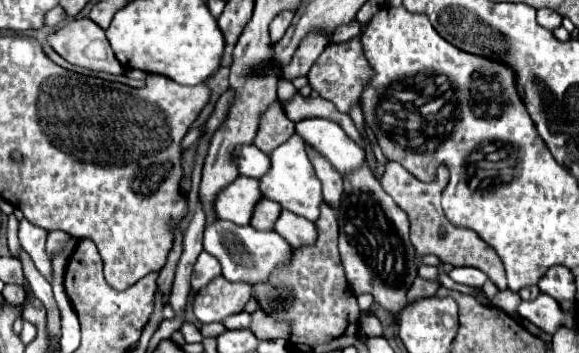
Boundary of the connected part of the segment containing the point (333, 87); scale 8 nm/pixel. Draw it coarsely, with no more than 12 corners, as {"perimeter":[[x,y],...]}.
{"perimeter":[[360,37],[330,43],[310,87],[342,113],[374,77]]}

